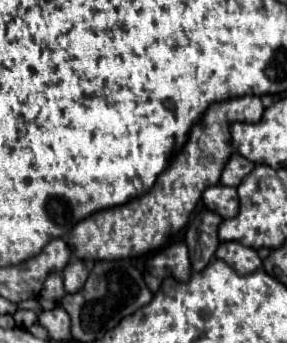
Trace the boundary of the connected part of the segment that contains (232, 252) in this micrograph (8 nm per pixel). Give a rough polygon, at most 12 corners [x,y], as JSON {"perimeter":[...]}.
{"perimeter":[[220,243],[216,257],[240,275],[254,273],[262,261],[252,247]]}

